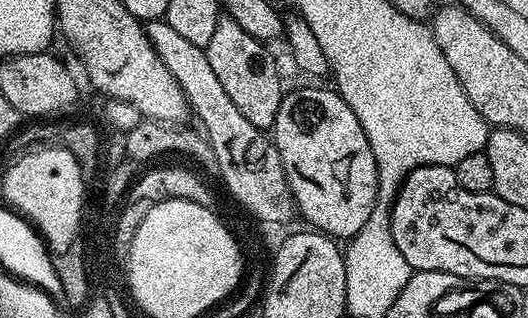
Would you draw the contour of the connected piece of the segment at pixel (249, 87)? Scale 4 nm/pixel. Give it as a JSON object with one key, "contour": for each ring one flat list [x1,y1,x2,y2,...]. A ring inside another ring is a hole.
{"contour":[[220,17,217,30,213,32,205,50,209,57,209,66,213,68,213,73,217,73,221,86,225,88,225,93,229,93,237,110,248,121,253,121,253,125,271,129,275,126,275,114,283,100,285,86,279,80,279,67,275,64,274,57,263,47,266,46,254,35,245,33,245,29,237,25,237,21]]}

